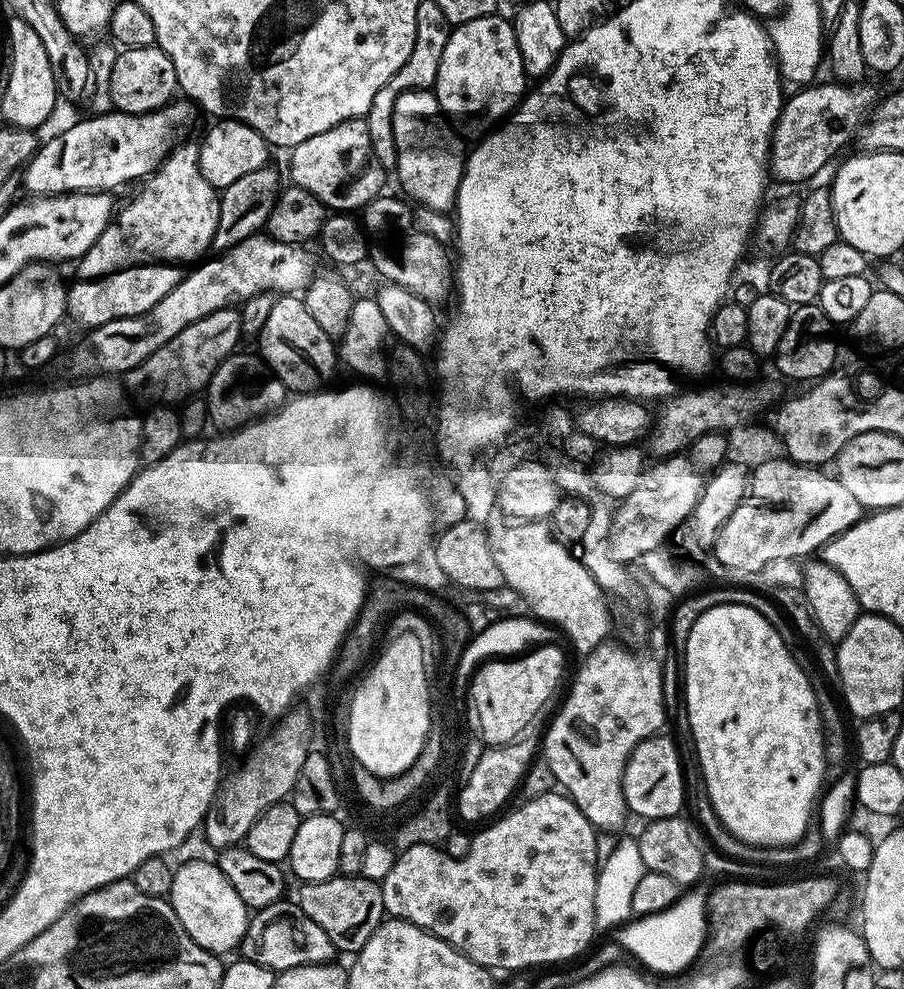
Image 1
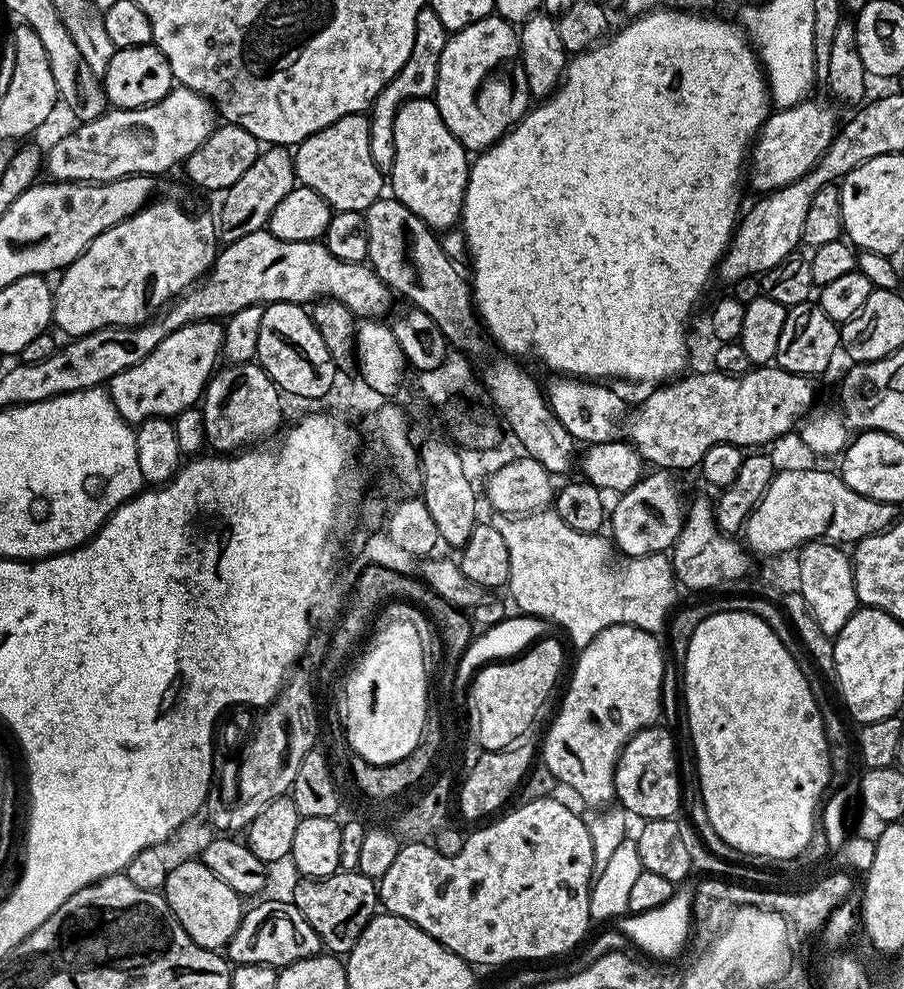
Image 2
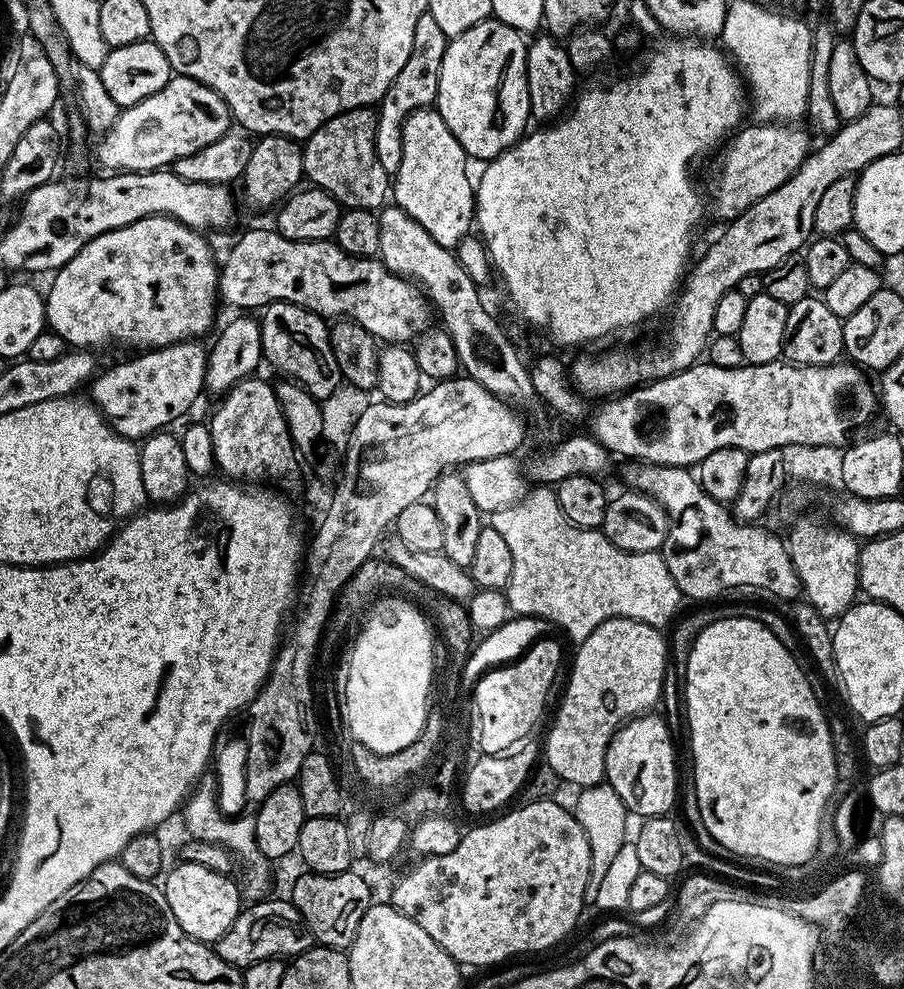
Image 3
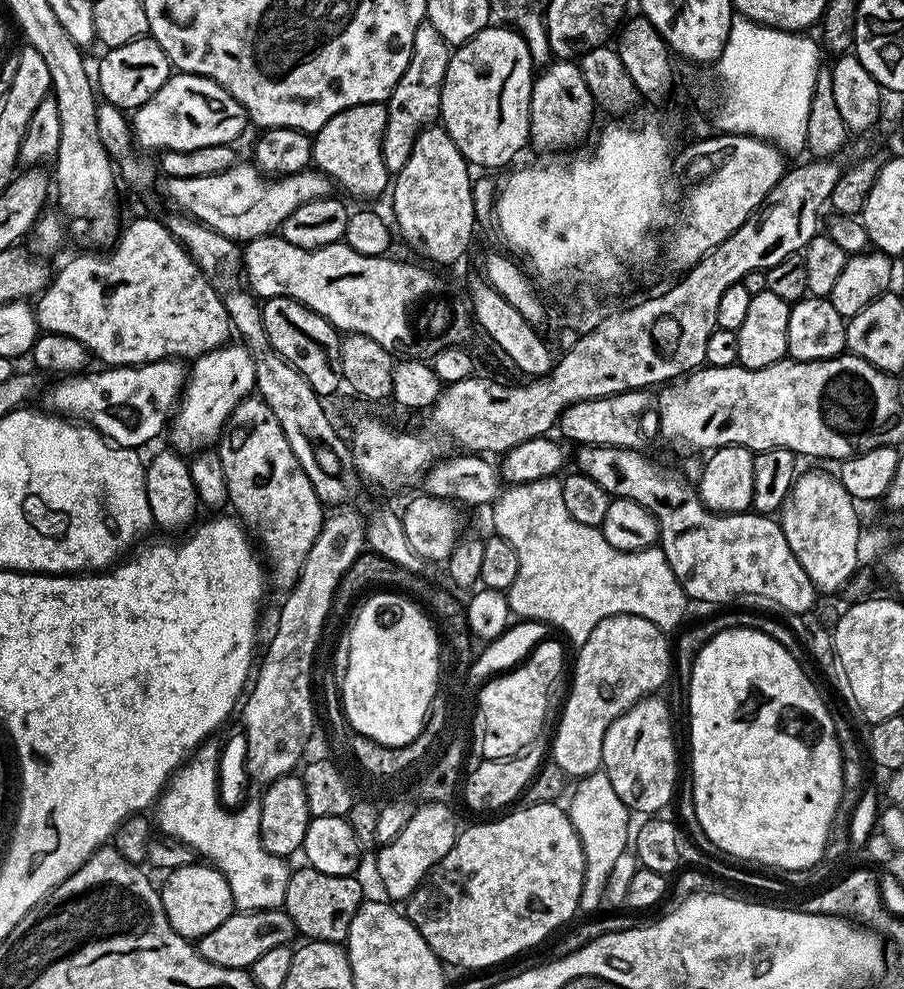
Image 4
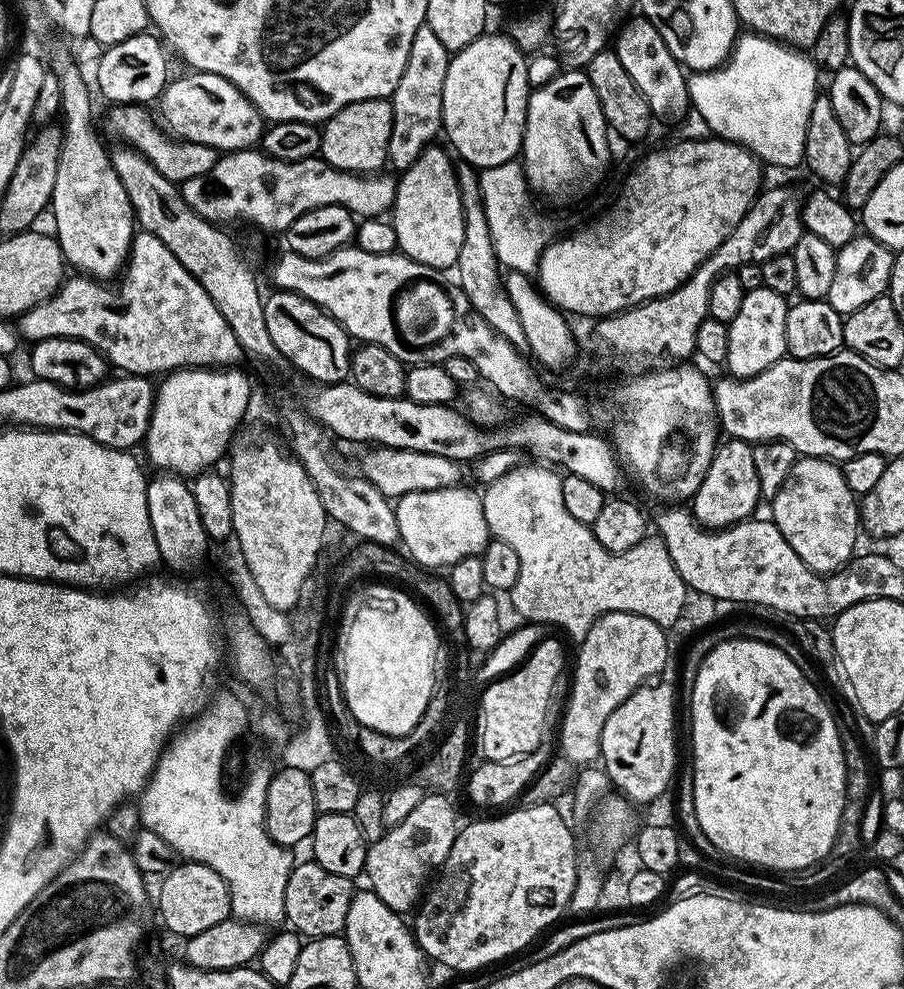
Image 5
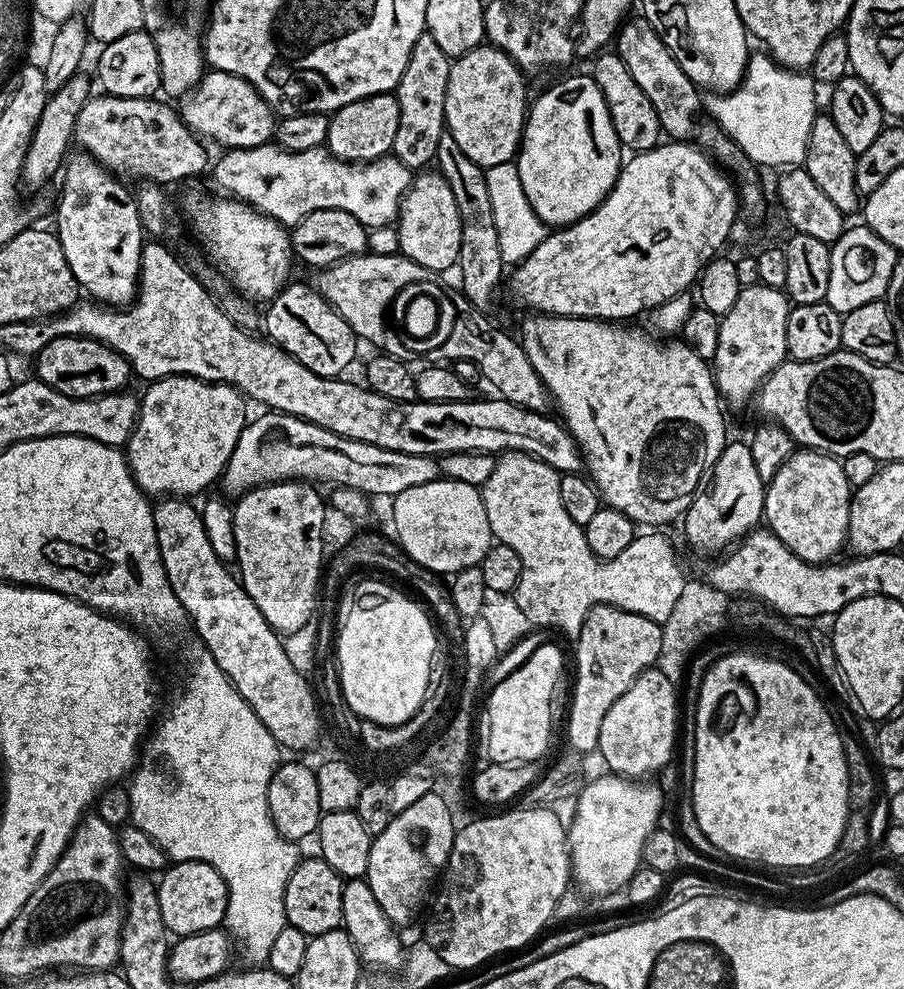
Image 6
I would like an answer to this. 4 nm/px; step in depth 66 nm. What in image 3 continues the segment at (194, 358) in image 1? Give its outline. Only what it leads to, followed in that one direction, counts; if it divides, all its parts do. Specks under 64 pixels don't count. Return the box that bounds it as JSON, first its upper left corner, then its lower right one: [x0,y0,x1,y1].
[90,340,208,441]

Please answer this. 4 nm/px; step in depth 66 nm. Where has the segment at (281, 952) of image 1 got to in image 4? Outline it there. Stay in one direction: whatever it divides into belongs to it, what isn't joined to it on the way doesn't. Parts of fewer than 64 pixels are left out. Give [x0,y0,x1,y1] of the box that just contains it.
[195,908,298,969]

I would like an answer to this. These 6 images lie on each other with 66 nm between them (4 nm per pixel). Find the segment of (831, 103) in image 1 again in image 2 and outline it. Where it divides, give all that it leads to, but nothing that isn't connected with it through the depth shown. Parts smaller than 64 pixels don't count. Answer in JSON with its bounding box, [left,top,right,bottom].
[750,98,838,193]

